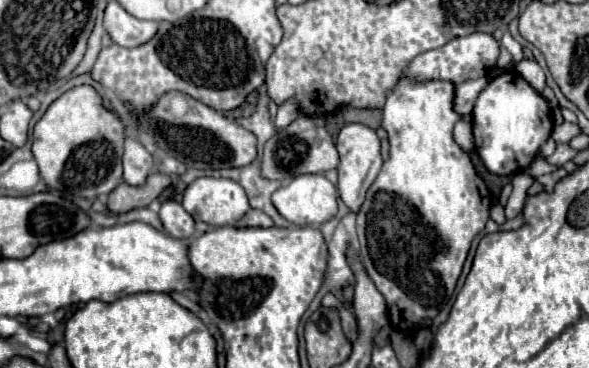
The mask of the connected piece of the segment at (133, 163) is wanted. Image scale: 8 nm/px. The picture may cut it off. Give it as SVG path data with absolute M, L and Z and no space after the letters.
M125 140L125 154L123 154L123 180L127 184L139 186L145 184L145 178L155 170L153 156L135 140Z

